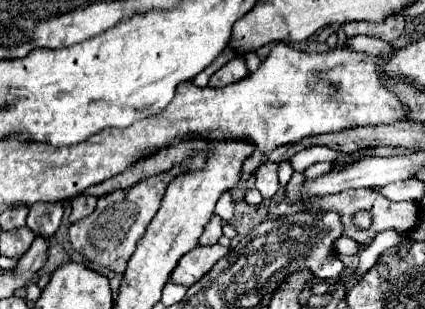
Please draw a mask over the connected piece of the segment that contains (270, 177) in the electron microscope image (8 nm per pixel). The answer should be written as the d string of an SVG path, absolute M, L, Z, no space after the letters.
M275 162L261 164L253 176L255 176L255 188L263 194L263 198L271 198L277 192L279 180L277 180L277 164Z

